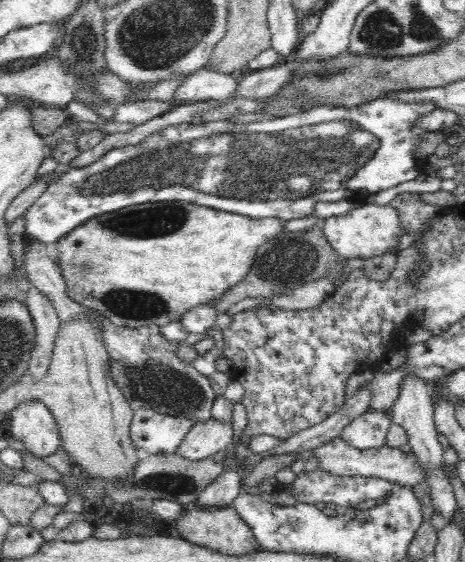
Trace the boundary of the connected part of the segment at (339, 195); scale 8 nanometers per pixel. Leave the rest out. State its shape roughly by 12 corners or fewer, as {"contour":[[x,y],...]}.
{"contour":[[433,101],[171,125],[59,174],[24,235],[173,200],[284,222],[427,172]]}

